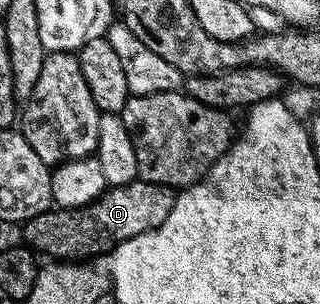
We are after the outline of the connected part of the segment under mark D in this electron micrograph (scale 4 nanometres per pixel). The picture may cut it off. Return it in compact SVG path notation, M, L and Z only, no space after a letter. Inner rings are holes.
M128 182L122 186L111 186L105 189L89 206L80 206L74 210L64 208L50 208L45 213L29 218L20 227L24 245L38 255L50 254L53 260L88 260L105 254L108 250L116 248L118 242L126 242L148 230L159 228L163 220L167 220L167 212L175 204L177 194L174 187L160 186L154 182Z

